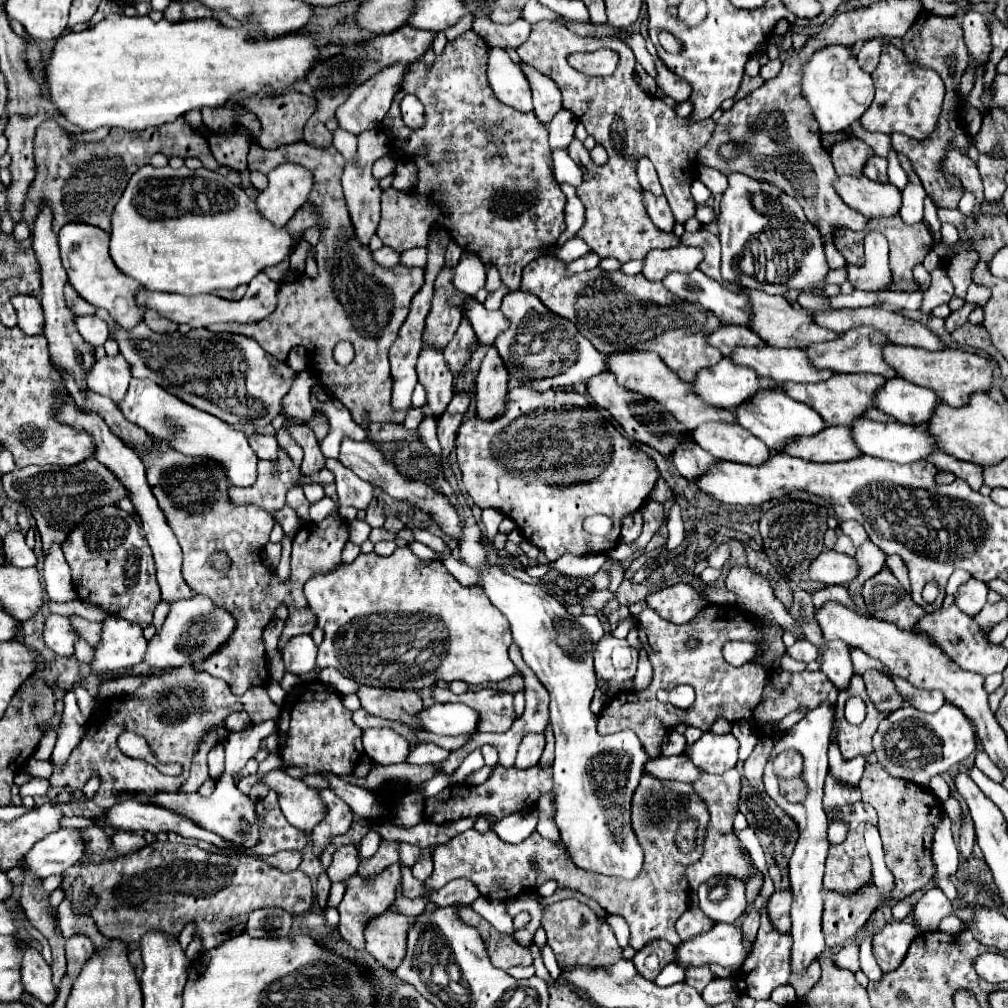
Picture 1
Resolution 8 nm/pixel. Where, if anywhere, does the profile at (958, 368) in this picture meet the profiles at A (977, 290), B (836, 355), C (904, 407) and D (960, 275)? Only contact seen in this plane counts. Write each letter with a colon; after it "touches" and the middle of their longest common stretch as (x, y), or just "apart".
A: apart
B: touches (887, 361)
C: touches (923, 386)
D: apart

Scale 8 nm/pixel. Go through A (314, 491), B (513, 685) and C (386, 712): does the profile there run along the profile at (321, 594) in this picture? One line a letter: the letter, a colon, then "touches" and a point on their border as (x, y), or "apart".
A: apart
B: touches (505, 678)
C: touches (387, 688)

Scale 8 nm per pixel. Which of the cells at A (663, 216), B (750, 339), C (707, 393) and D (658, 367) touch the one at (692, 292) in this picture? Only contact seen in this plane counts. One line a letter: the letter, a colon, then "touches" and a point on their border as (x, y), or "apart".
A: apart
B: touches (739, 325)
C: apart
D: apart

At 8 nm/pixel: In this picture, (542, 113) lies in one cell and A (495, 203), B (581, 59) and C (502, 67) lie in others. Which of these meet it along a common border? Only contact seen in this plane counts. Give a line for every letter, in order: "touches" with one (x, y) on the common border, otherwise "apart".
A: touches (538, 119)
B: apart
C: touches (529, 85)

